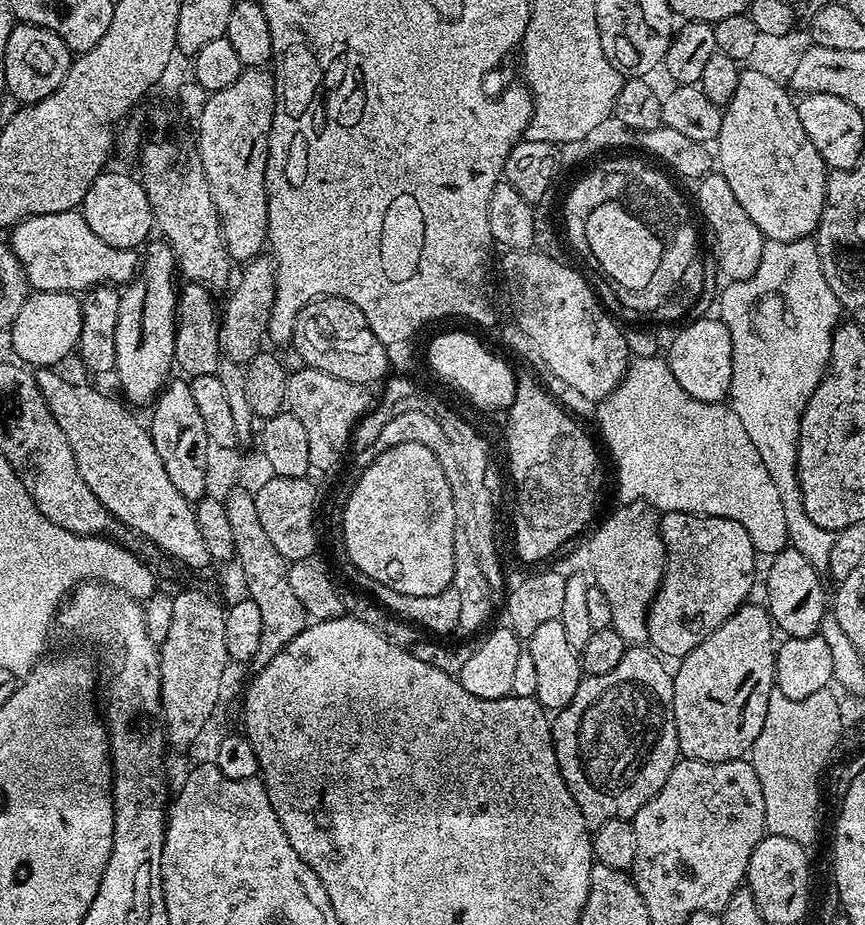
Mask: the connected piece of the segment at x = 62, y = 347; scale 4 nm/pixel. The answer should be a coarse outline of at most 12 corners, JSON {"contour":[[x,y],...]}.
{"contour":[[31,293],[11,331],[16,357],[55,367],[77,349],[81,299]]}

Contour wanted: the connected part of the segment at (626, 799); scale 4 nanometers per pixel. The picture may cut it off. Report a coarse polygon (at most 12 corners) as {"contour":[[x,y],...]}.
{"contour":[[647,647],[551,721],[589,829],[631,820],[681,759],[673,673]]}

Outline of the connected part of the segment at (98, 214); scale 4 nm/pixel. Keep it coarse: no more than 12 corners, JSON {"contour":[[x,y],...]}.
{"contour":[[101,172],[86,190],[86,226],[136,250],[154,232],[135,175]]}

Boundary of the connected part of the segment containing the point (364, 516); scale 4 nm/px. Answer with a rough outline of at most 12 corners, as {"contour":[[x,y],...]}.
{"contour":[[402,442],[345,504],[356,572],[398,594],[454,574],[454,498],[438,458]]}

